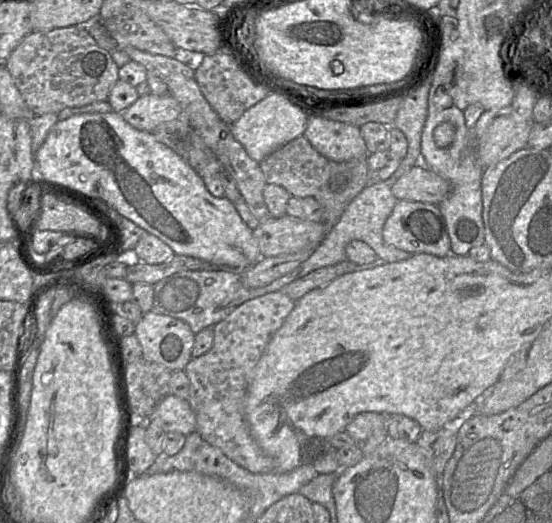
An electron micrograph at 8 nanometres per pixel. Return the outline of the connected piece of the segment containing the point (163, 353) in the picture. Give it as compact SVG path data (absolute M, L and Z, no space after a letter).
M149 311L135 326L135 336L142 347L142 357L167 367L171 371L184 370L192 359L195 334L190 326L177 318Z

